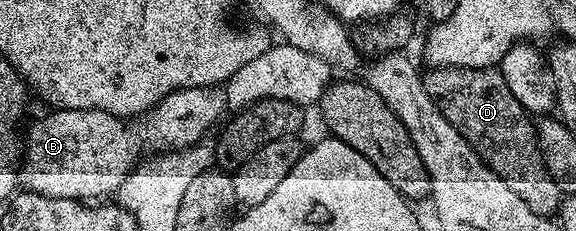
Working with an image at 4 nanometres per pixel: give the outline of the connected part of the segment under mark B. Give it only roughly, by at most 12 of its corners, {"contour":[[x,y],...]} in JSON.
{"contour":[[211,88],[138,120],[55,110],[25,130],[24,191],[114,195],[144,157],[204,141]]}

